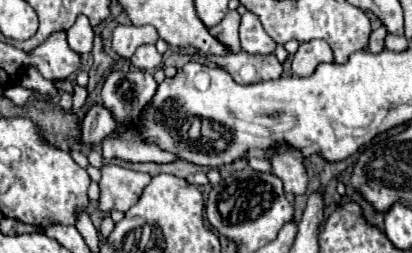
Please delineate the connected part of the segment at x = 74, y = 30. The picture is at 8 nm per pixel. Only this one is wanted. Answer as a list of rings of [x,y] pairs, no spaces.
[[[78,16],[76,24],[66,32],[68,34],[68,44],[74,52],[88,54],[92,52],[92,42],[94,42],[94,30],[88,22],[86,16]]]

